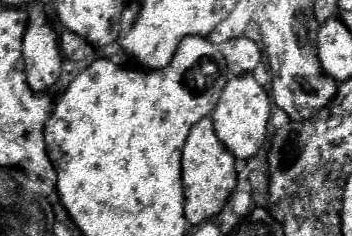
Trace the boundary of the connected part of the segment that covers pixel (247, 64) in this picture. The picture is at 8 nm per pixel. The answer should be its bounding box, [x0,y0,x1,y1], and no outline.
[221,37,261,75]

